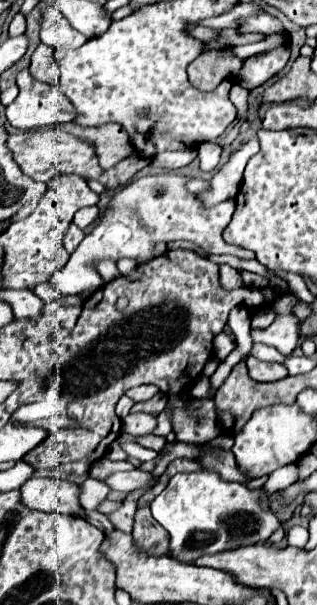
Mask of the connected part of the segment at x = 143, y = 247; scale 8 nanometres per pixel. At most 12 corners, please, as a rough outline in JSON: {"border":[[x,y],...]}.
{"border":[[143,176],[51,276],[63,296],[105,284],[101,260],[153,260],[159,242],[255,258],[221,236],[235,212],[203,208],[181,176]]}

